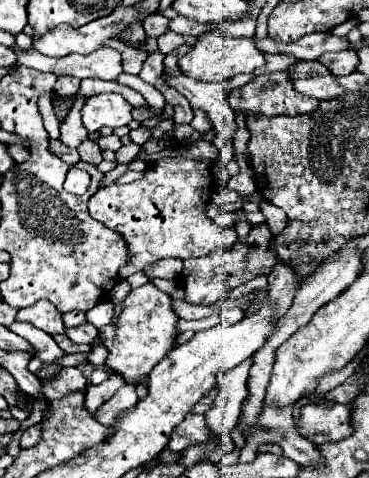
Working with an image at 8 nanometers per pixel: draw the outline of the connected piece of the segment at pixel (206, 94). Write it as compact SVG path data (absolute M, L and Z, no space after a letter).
M240 74L236 77L236 79L232 79L232 81L228 81L228 85L226 87L222 87L222 85L216 85L216 83L202 83L202 81L192 81L190 77L184 77L184 75L180 75L180 77L170 77L170 75L162 75L162 79L170 85L170 87L174 87L174 89L178 89L188 101L190 101L190 105L196 109L202 109L210 119L212 119L212 123L216 125L216 129L218 129L218 137L216 137L216 141L214 141L214 145L218 147L218 153L220 153L220 157L218 158L218 165L220 167L225 167L230 161L232 161L234 157L234 147L232 147L232 139L234 139L234 131L236 131L236 123L234 123L234 109L228 105L228 99L226 99L226 95L228 95L228 91L232 91L234 87L240 87L240 85L244 85L244 83L248 83L250 79L252 80L255 75L247 75Z

